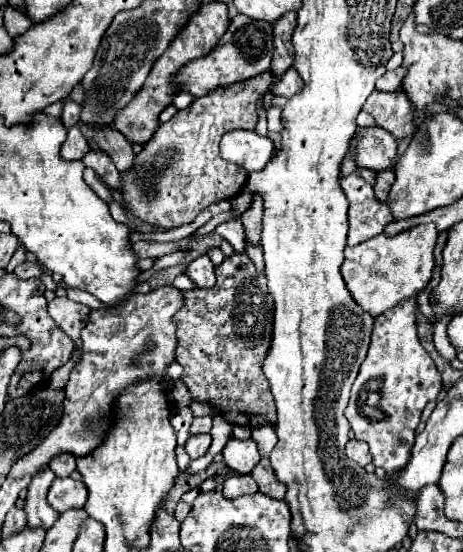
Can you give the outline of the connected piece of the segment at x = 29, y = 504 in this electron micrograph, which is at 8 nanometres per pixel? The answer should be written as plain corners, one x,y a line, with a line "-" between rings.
44,468
42,472
38,472
38,476
34,476
34,480
32,480
30,488
28,488
26,502
24,502
24,512
26,512
28,528
48,530
58,520
58,512
54,512
46,504
46,492
48,492
48,488
50,488
54,478
56,476
50,472
50,468

